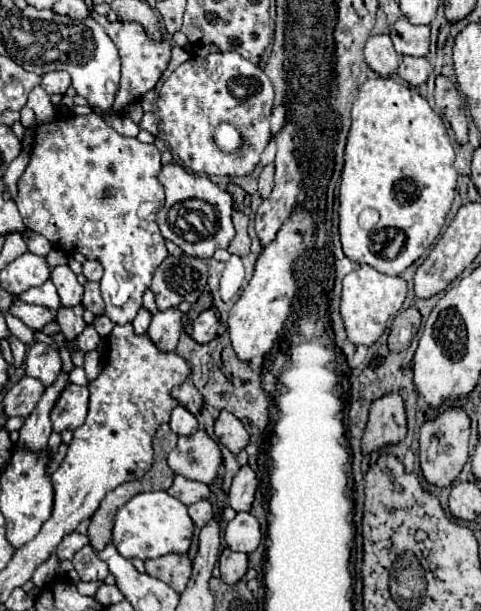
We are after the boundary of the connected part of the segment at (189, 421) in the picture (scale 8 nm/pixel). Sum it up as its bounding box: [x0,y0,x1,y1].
[169,405,199,435]

